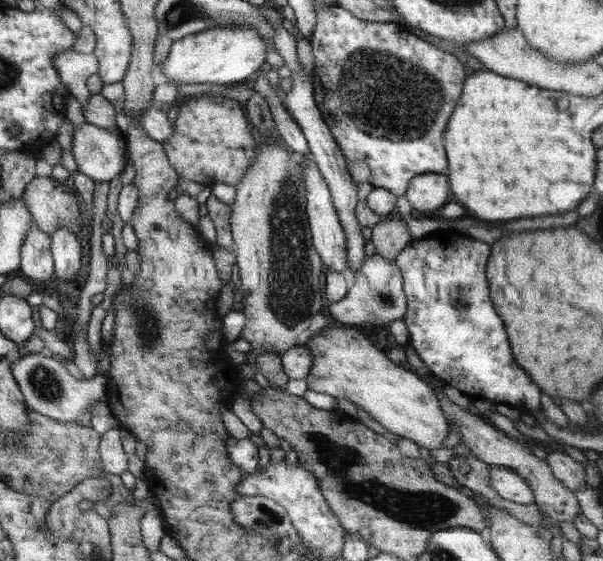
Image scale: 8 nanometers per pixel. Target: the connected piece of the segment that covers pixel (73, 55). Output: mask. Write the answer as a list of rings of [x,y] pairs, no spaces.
[[[75,50],[65,53],[55,53],[53,57],[56,69],[60,73],[61,82],[68,86],[69,92],[81,103],[81,107],[87,105],[89,95],[92,95],[87,88],[86,82],[99,70],[99,62],[95,54],[83,54]]]

